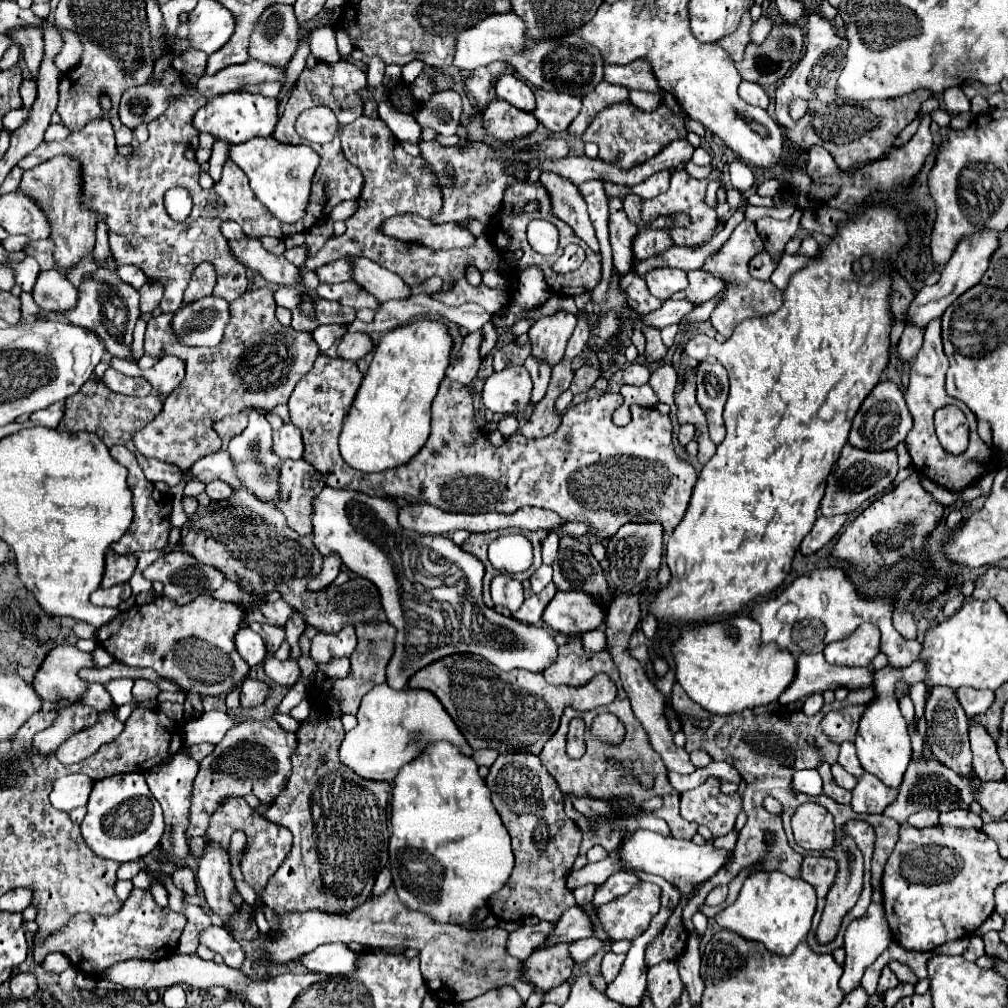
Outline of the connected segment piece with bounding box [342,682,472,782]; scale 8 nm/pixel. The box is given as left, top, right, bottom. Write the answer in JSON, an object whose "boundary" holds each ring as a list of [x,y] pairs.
{"boundary":[[[382,682],[362,698],[358,710],[358,726],[346,732],[346,738],[342,742],[342,762],[362,778],[392,782],[404,764],[412,762],[426,750],[426,744],[440,740],[454,744],[466,756],[472,754],[470,744],[450,714],[446,714],[442,702],[438,702],[430,690],[394,690]]]}

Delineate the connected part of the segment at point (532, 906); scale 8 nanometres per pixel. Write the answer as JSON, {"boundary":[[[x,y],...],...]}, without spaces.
{"boundary":[[[530,752],[500,754],[490,766],[486,786],[492,792],[492,802],[512,836],[512,850],[516,858],[510,882],[490,898],[490,912],[504,922],[520,922],[528,916],[558,922],[560,914],[576,904],[574,894],[564,884],[564,874],[572,868],[582,832],[564,812],[564,792],[542,766],[540,758]]]}

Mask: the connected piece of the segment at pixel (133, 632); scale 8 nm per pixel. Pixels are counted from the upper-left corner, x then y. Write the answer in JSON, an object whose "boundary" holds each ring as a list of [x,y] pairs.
{"boundary":[[[198,596],[186,606],[178,606],[168,598],[156,598],[150,604],[120,612],[114,622],[102,626],[98,630],[98,644],[128,666],[154,668],[160,676],[180,684],[186,692],[220,696],[238,688],[250,676],[250,666],[234,644],[242,622],[242,606],[210,596]]]}

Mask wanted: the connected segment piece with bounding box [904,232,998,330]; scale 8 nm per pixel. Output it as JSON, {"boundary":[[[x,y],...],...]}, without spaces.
{"boundary":[[[984,232],[984,234],[974,234],[974,236],[966,236],[962,238],[962,242],[956,246],[952,258],[946,262],[944,270],[942,270],[942,278],[934,284],[934,286],[924,286],[916,298],[912,300],[912,304],[908,306],[906,310],[906,318],[904,322],[912,322],[914,326],[918,326],[920,330],[926,328],[926,324],[938,316],[944,314],[944,310],[960,296],[964,294],[968,288],[976,286],[982,278],[982,274],[986,272],[988,268],[988,260],[992,256],[992,252],[998,248],[998,234],[990,234],[990,232]]]}

